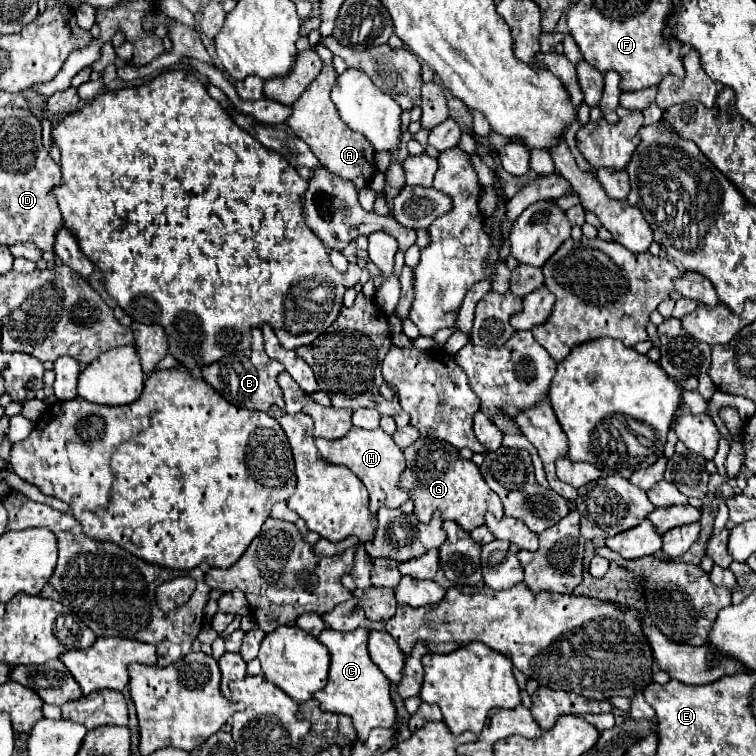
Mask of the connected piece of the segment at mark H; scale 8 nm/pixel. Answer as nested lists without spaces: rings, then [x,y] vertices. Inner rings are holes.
[[[352,428],[340,440],[318,438],[316,448],[320,450],[324,460],[350,468],[364,482],[364,486],[366,486],[366,490],[370,494],[370,510],[372,510],[372,514],[376,514],[376,510],[380,506],[400,508],[408,500],[408,494],[398,488],[398,478],[400,478],[400,474],[404,470],[404,454],[394,444],[392,436],[388,436],[384,430],[380,430],[380,428],[376,428],[376,430]]]

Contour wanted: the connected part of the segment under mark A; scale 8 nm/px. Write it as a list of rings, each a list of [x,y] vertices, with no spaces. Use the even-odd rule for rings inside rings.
[[[324,64],[320,76],[312,82],[312,86],[292,104],[292,116],[286,120],[286,124],[292,128],[292,132],[302,138],[314,156],[320,160],[322,166],[326,166],[332,174],[352,180],[356,188],[364,188],[370,184],[370,178],[376,174],[376,160],[374,160],[374,148],[360,136],[358,132],[352,132],[344,122],[340,122],[340,116],[336,112],[336,106],[330,100],[330,90],[336,82],[338,74],[332,64]]]

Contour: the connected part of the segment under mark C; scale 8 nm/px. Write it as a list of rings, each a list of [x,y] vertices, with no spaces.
[[[324,628],[318,636],[318,640],[330,652],[330,674],[328,684],[320,692],[316,692],[314,698],[320,702],[320,708],[324,708],[324,712],[352,716],[360,742],[368,738],[368,732],[372,728],[392,728],[396,722],[396,708],[390,698],[390,682],[368,656],[368,632],[370,630],[364,628],[356,628],[354,632],[336,632],[332,628]]]

